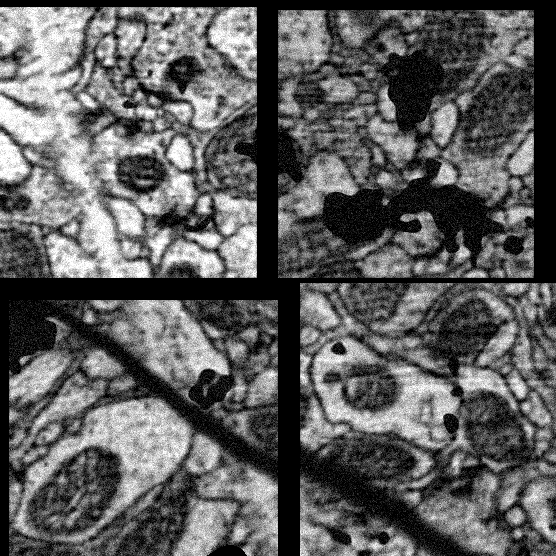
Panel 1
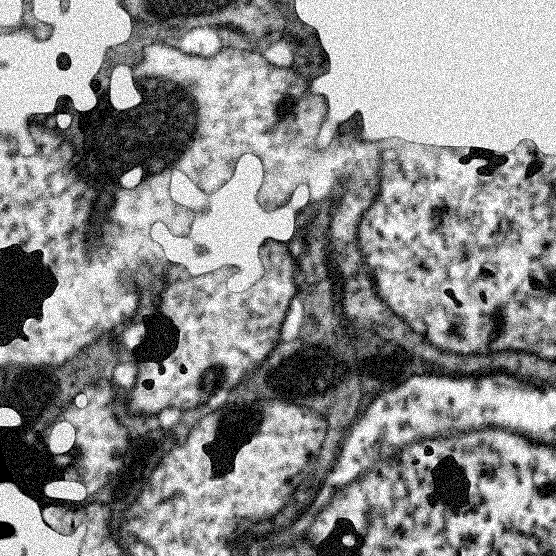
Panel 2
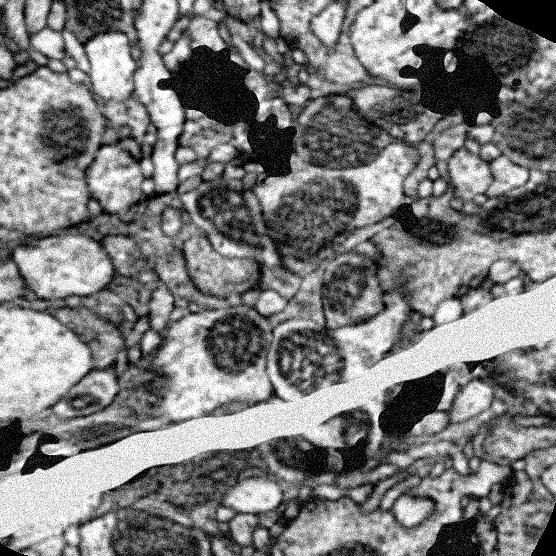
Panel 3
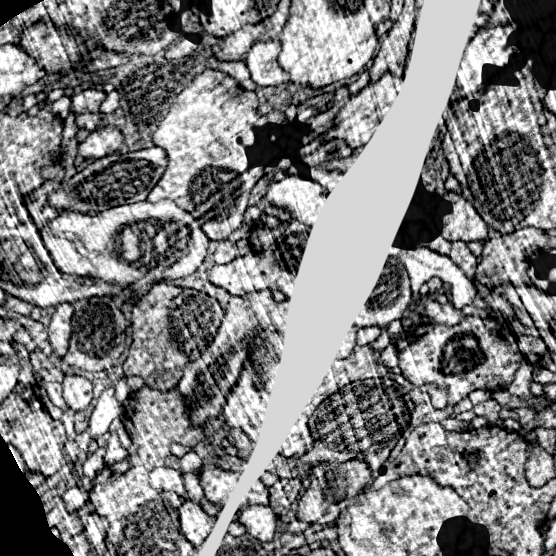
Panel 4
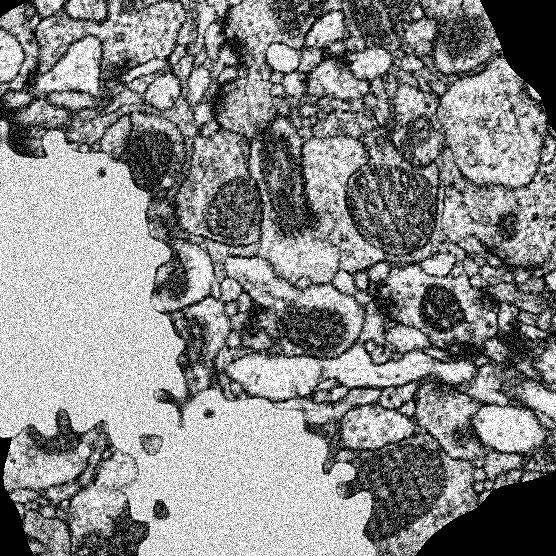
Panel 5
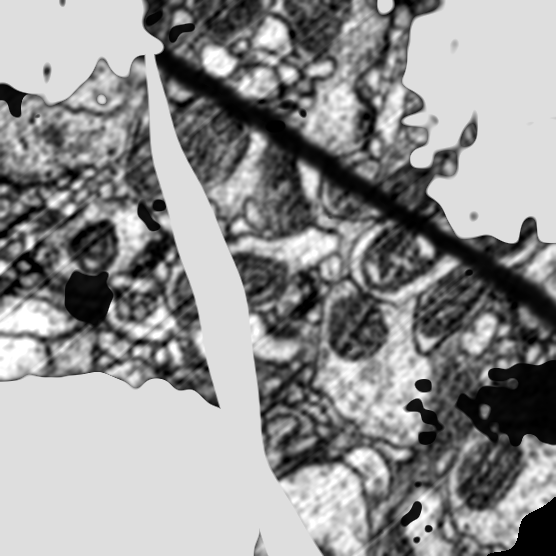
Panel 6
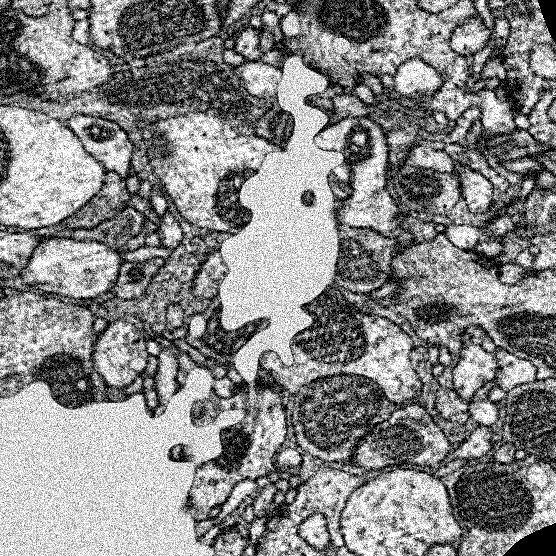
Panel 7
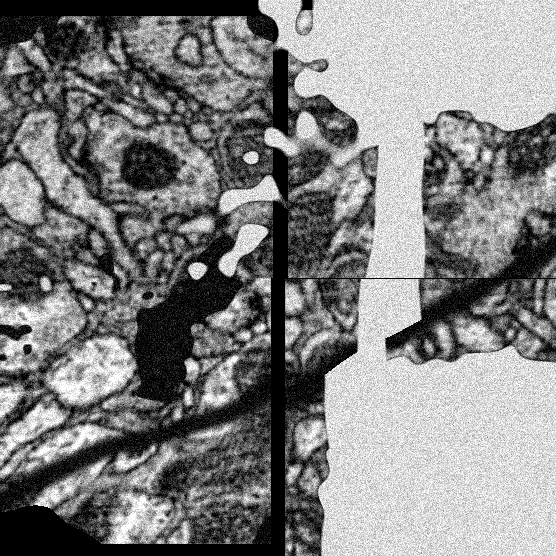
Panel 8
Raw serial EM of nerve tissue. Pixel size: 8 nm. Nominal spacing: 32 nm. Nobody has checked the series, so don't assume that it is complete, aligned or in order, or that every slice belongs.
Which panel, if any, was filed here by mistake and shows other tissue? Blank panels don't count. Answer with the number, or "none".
2

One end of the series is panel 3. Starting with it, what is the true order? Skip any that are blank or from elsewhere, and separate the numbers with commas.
3, 7, 8, 6, 4, 5, 1

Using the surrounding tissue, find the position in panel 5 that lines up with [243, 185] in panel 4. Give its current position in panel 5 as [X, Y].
[202, 362]

